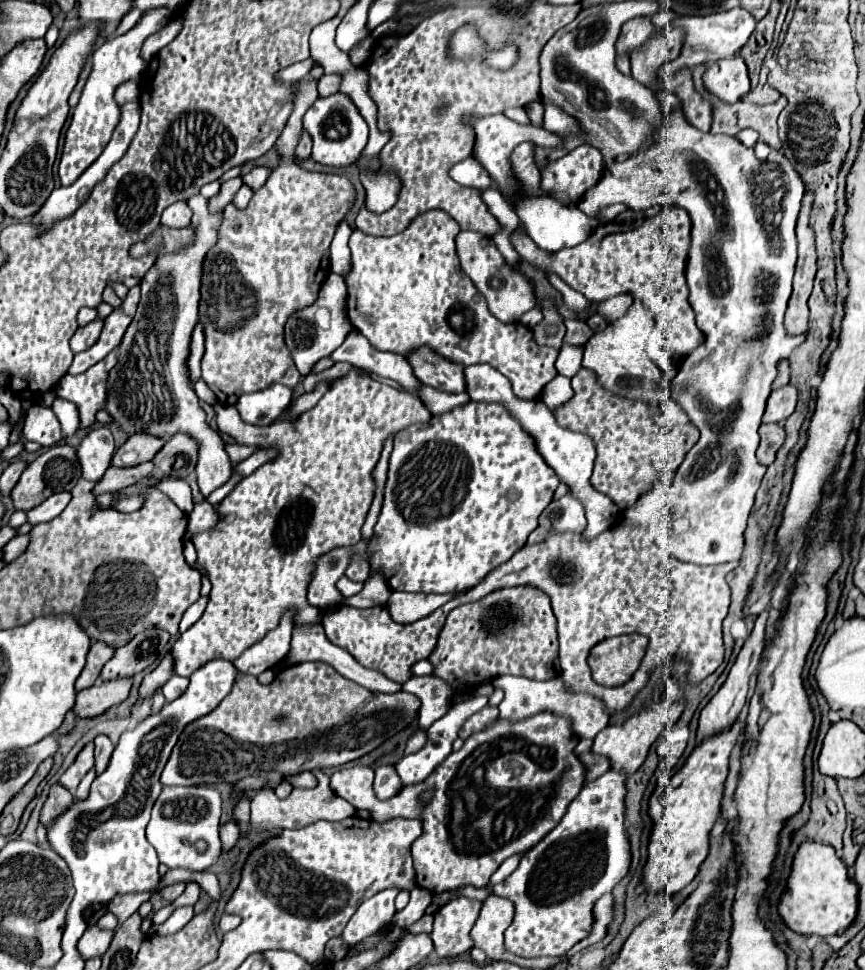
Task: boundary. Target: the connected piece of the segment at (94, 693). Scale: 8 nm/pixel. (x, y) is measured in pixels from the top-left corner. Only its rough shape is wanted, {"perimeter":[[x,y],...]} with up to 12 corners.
{"perimeter":[[131,677],[99,681],[77,693],[77,717],[99,717],[125,701]]}

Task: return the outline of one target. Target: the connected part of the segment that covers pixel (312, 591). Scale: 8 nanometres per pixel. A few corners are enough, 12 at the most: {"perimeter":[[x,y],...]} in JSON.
{"perimeter":[[369,541],[333,549],[317,561],[307,603],[321,611],[343,603],[335,583],[353,553],[369,562]]}

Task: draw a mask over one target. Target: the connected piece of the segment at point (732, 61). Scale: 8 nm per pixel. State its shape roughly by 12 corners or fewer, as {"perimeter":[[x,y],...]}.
{"perimeter":[[743,57],[715,61],[703,75],[725,103],[749,93]]}

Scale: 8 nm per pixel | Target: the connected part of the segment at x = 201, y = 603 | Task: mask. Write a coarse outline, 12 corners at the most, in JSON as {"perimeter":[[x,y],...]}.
{"perimeter":[[201,597],[185,611],[179,631],[187,631],[195,621],[199,621],[207,597]]}

